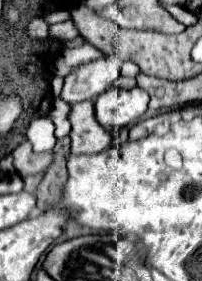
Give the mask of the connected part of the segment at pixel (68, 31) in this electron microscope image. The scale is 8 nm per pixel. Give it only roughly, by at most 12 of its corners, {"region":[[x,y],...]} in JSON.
{"region":[[73,20],[49,26],[55,40],[75,40],[79,30]]}

